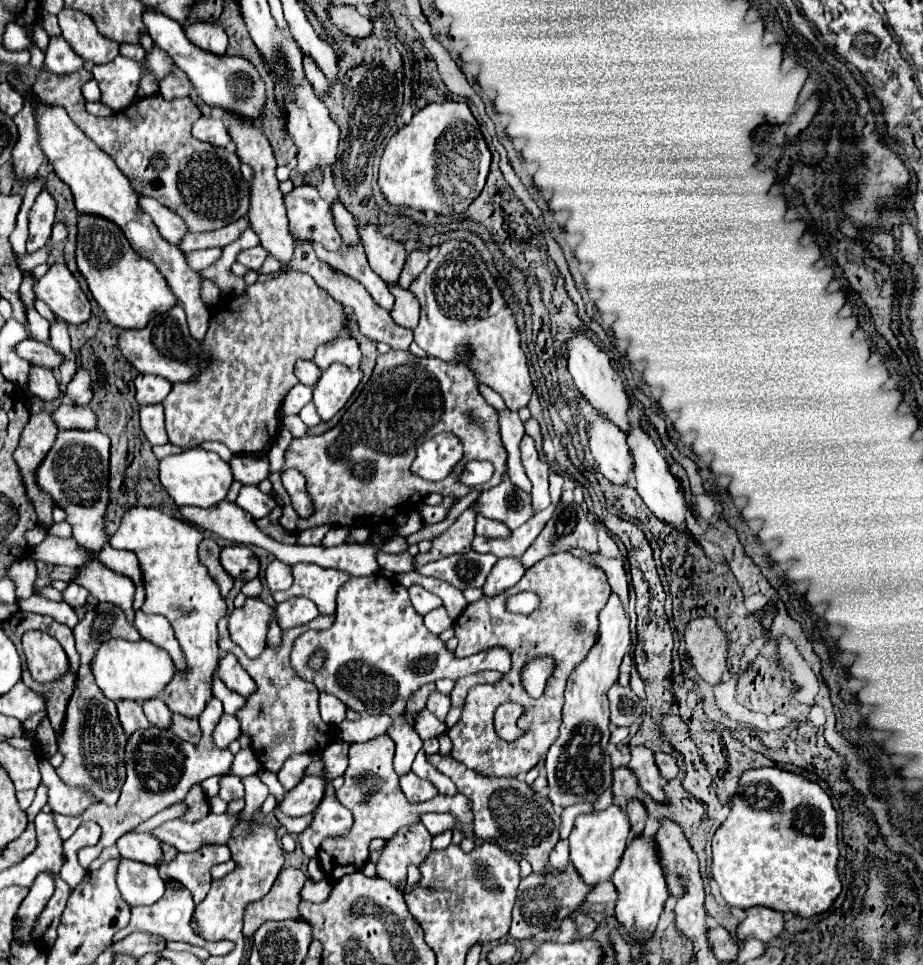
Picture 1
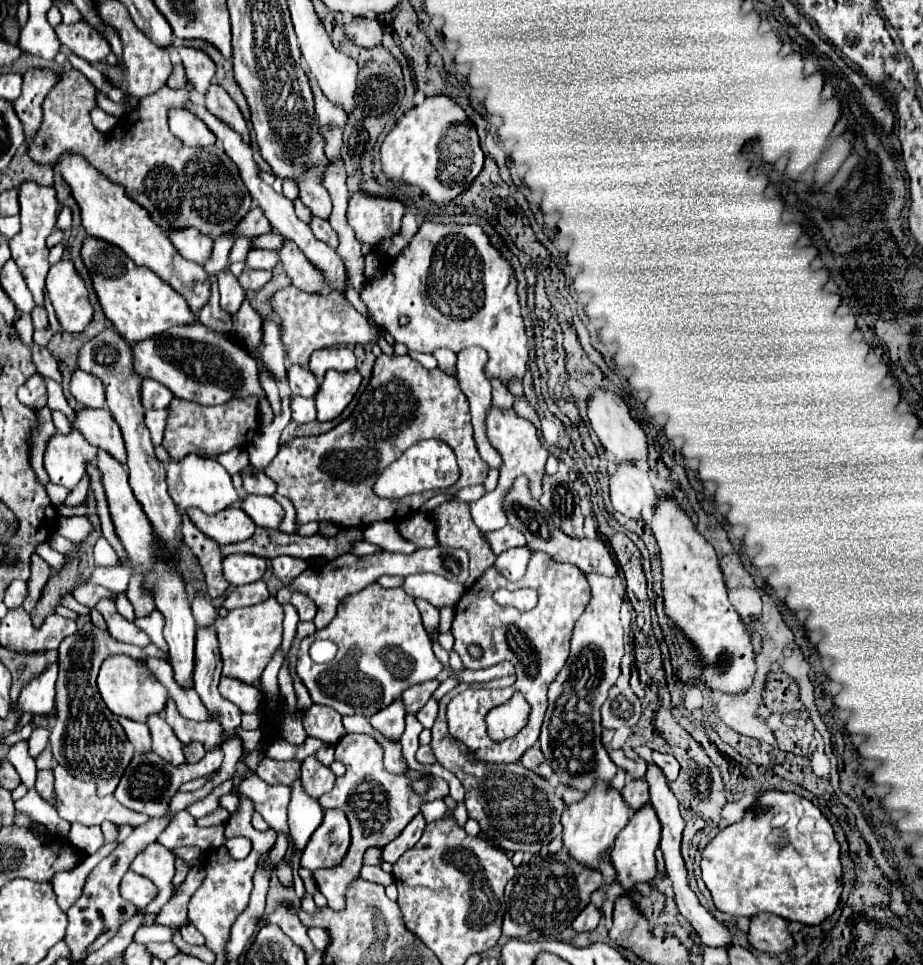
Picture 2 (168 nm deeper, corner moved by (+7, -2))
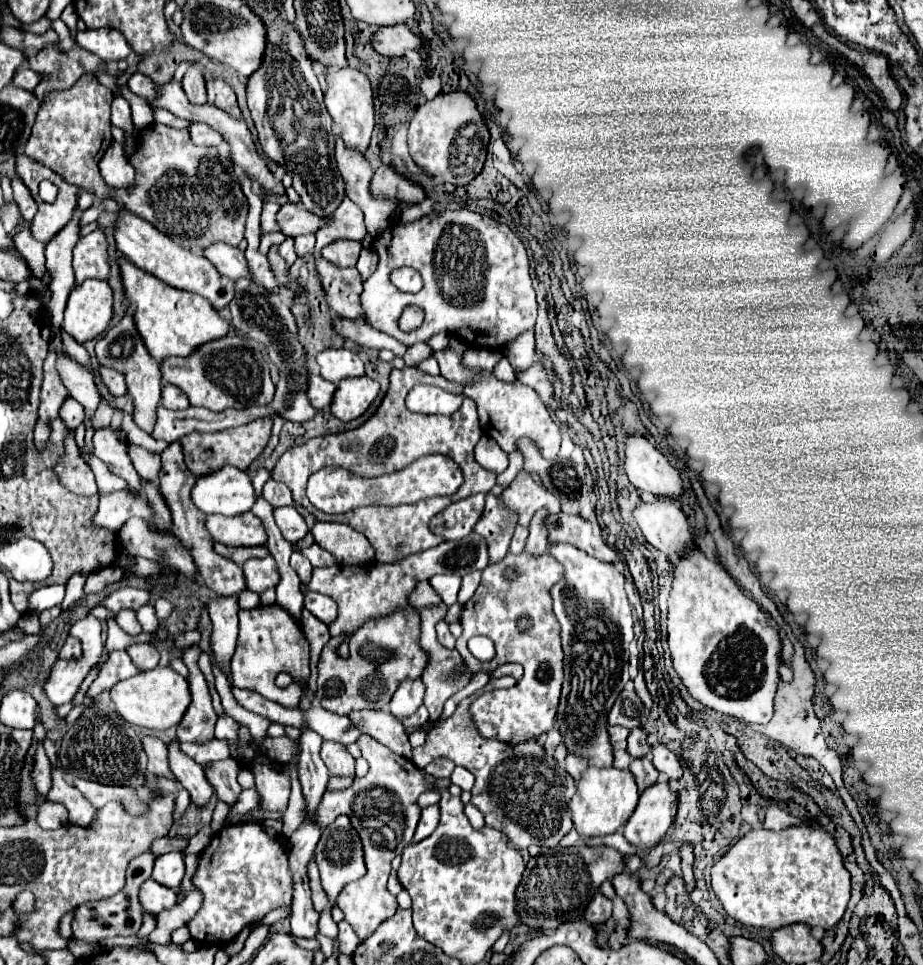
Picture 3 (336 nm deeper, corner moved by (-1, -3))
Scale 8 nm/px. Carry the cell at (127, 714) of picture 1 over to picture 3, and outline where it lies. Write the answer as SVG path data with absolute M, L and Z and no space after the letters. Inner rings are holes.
M143 737L143 747L149 757L147 771L155 777L165 777L165 779L175 781L175 775L171 773L171 767L169 767L169 751L165 743L157 737Z

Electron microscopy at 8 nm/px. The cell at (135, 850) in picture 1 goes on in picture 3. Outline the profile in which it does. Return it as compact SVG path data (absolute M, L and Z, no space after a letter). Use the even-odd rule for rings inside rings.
M171 851L165 853L161 857L157 857L155 867L153 867L153 879L165 887L171 889L179 889L181 881L185 875L185 863L183 863L183 855L179 851Z

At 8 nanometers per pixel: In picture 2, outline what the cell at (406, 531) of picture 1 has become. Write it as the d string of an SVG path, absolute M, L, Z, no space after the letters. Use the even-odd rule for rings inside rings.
M447 502L429 512L429 518L435 524L435 536L439 546L463 548L469 554L471 576L467 586L473 586L477 578L495 562L495 554L489 550L487 542L483 542L479 528L471 522L469 506Z

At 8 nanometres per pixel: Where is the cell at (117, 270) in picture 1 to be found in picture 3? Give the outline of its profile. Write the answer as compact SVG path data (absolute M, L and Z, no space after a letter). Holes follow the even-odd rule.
M127 259L121 261L123 285L129 303L135 307L135 325L143 335L143 343L147 345L149 353L157 363L169 357L189 357L197 347L203 343L221 339L229 333L231 323L219 315L219 311L201 295L175 289L165 285L163 281L147 275L145 271L137 269Z

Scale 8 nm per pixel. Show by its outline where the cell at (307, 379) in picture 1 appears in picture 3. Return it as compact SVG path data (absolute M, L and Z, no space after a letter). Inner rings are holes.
M311 375L311 383L309 383L309 401L315 409L325 409L331 405L333 395L337 391L337 385L331 381L325 381L319 375Z

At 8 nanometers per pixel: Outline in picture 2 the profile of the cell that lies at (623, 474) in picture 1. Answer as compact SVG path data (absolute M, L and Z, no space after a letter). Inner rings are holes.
M621 462L615 466L613 476L609 476L611 504L617 512L631 518L651 520L651 510L655 506L657 492L651 486L647 470L635 462Z

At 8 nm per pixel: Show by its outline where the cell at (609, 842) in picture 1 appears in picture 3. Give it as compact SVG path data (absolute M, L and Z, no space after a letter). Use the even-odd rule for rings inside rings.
M587 767L577 781L577 793L569 801L569 811L575 829L579 831L581 837L609 835L623 829L623 823L631 817L631 811L635 811L637 799L639 799L639 789L631 771L615 767L607 769Z

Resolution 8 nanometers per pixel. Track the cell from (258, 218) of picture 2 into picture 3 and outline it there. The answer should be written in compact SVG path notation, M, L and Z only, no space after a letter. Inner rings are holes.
M285 203L277 215L277 221L285 235L297 237L307 233L317 233L325 225L325 217L309 213L305 207L297 207L291 203Z

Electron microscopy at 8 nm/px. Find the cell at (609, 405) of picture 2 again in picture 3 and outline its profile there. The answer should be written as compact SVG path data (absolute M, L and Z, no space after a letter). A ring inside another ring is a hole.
M629 435L625 447L625 471L641 493L679 501L685 495L677 469L645 437Z

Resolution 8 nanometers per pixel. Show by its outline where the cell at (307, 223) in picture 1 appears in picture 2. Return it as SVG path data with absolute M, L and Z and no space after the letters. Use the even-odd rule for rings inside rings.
M313 218L313 220L309 222L309 226L311 226L311 230L313 230L315 238L319 238L321 242L325 242L327 246L335 248L335 246L339 244L339 240L337 240L337 234L331 230L331 226L329 226L329 222L327 222L327 220Z

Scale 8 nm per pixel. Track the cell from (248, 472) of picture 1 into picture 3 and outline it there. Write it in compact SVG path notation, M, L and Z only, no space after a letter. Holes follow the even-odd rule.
M269 479L263 487L263 497L273 505L273 507L285 507L285 505L293 505L291 499L291 491L287 491L287 487L283 483L275 483L273 479Z

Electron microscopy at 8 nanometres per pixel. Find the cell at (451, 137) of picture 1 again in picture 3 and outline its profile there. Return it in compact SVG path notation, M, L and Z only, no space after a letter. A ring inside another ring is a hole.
M465 91L439 93L435 99L417 107L409 125L409 155L431 175L443 175L453 185L467 185L485 163L489 131L477 109L477 101Z

